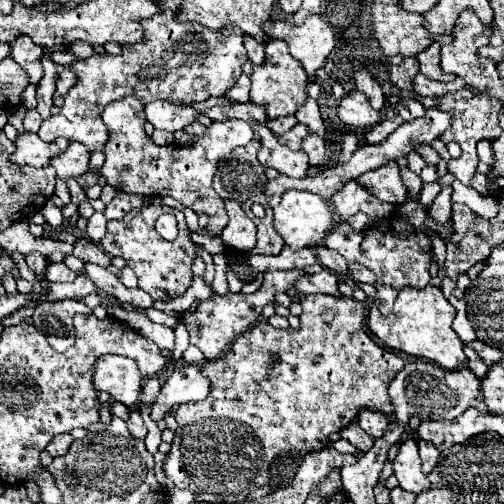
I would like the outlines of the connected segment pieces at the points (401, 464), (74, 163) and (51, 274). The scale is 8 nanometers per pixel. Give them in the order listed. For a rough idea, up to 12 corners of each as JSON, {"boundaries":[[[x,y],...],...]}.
{"boundaries":[[[403,441],[395,461],[401,489],[423,493],[421,471],[417,441]],[[69,143],[51,159],[59,179],[77,179],[89,169],[89,151]],[[51,263],[47,279],[57,283],[75,281],[77,273],[65,263]]]}

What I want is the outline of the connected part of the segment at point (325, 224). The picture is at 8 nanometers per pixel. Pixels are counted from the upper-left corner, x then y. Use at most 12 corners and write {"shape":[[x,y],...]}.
{"shape":[[287,191],[275,231],[291,249],[323,243],[333,213],[319,195]]}

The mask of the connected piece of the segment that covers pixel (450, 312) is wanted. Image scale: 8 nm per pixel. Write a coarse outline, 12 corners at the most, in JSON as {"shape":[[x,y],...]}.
{"shape":[[435,285],[405,287],[369,331],[449,371],[467,359],[455,307]]}

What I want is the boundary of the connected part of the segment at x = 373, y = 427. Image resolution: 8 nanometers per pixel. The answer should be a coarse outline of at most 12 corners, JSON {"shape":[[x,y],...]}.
{"shape":[[359,409],[357,423],[371,437],[387,429],[387,415]]}

